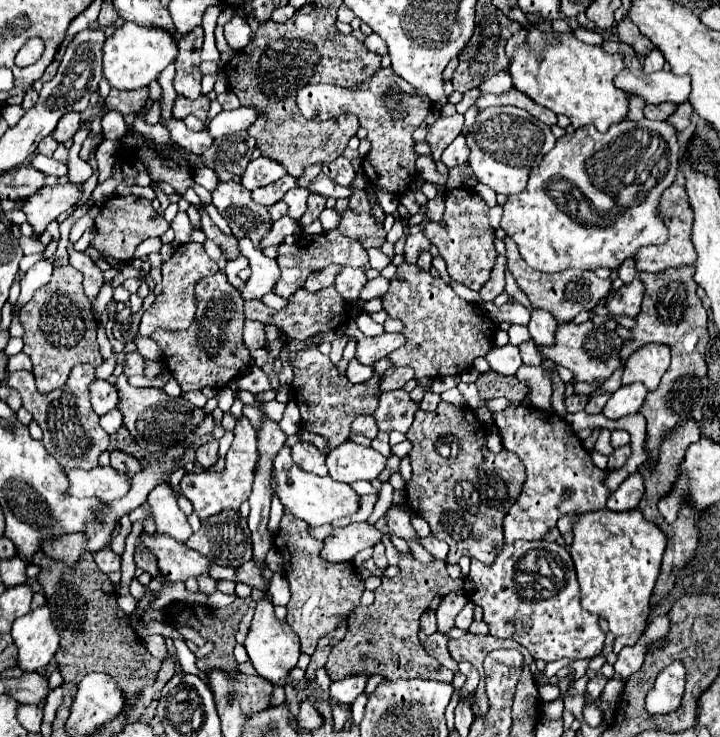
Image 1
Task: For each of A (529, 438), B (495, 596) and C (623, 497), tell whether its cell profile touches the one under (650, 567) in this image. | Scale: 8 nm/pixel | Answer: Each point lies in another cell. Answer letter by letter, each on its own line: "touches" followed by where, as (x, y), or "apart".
A: touches (591, 511)
B: touches (579, 586)
C: touches (620, 511)

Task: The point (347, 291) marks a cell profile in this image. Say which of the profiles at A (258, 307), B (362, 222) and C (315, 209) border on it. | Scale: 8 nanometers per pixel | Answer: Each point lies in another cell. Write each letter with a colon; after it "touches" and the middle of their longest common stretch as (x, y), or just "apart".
A: touches (341, 295)
B: apart
C: apart

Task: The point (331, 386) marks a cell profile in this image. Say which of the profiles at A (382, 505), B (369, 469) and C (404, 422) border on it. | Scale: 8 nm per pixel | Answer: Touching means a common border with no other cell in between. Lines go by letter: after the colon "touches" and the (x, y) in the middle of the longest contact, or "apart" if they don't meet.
A: apart
B: touches (338, 445)
C: touches (378, 403)

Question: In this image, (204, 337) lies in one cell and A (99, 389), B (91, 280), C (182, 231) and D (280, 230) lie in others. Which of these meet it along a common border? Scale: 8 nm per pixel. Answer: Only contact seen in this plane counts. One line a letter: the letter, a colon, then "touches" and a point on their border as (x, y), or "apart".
A: apart
B: apart
C: apart
D: apart

